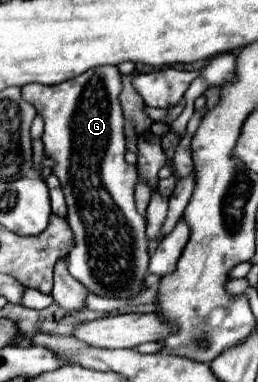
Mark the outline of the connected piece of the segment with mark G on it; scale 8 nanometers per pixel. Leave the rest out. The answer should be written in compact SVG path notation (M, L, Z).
M107 65L107 67L93 67L91 71L85 71L83 75L63 81L59 85L51 85L51 87L43 87L41 84L29 84L21 87L21 95L23 99L27 99L35 109L37 115L43 117L45 121L45 135L43 135L43 145L45 145L45 157L51 157L55 161L53 173L59 177L61 181L61 189L65 193L65 201L67 201L67 221L73 229L75 235L75 247L69 251L67 259L67 267L69 273L73 273L73 277L77 281L81 281L91 293L103 295L103 297L123 297L129 299L133 295L137 295L143 289L143 277L147 273L149 267L149 253L147 253L147 235L145 235L145 219L137 213L135 209L135 199L133 199L133 191L135 191L135 183L137 183L137 167L125 161L125 151L127 151L127 137L125 137L125 117L123 117L123 109L119 103L119 93L121 93L121 73L115 65Z

